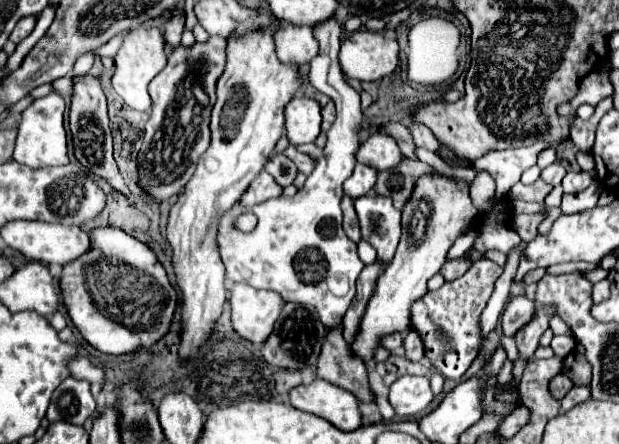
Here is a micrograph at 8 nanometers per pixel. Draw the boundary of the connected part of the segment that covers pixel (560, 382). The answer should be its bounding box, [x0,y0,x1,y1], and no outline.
[549,373,573,401]

